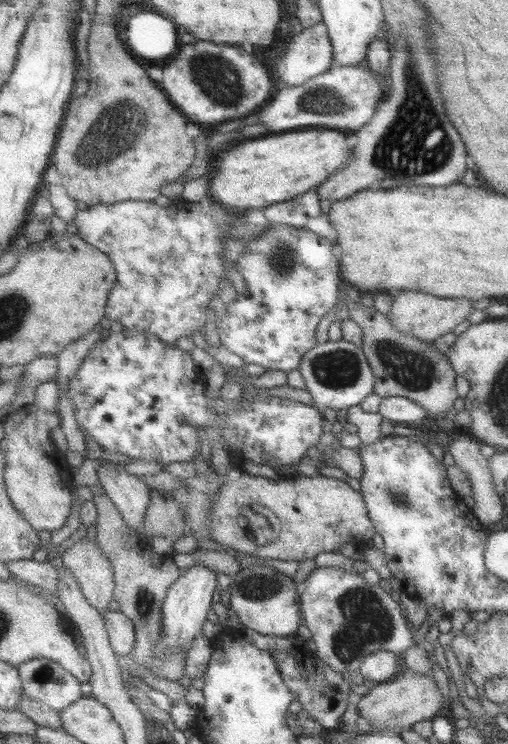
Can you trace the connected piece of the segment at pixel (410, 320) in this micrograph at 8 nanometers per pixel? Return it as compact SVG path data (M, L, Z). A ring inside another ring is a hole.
M400 290L398 292L399 295L395 297L394 308L388 314L393 326L399 328L402 332L413 334L430 342L438 340L444 334L454 332L476 310L474 309L476 300L469 298L440 298L433 294L415 290Z

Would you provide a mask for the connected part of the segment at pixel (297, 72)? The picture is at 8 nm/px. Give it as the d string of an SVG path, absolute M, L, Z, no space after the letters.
M326 21L320 22L316 26L305 28L297 35L291 36L288 41L287 51L278 61L275 73L283 80L283 86L304 86L313 78L328 72L335 66L335 47L332 41L331 32Z

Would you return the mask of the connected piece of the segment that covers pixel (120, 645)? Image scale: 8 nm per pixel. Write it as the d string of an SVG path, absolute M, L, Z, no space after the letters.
M117 606L104 614L107 629L115 651L120 656L135 654L137 647L137 626L134 620Z

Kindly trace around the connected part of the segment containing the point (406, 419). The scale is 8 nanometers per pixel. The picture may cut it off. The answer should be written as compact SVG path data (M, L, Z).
M404 396L385 398L381 406L381 414L395 423L405 423L417 427L423 419L430 417L430 411L426 410L424 405Z

